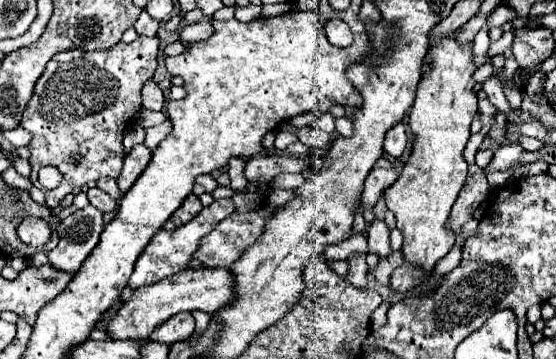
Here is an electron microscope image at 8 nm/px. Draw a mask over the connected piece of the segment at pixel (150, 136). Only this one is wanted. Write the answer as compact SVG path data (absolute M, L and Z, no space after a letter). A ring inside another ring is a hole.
M165 120L165 122L163 122L163 124L159 124L159 126L147 128L145 144L147 144L151 150L155 150L155 148L159 146L159 142L161 142L169 132L171 132L171 122L169 122L169 120Z

